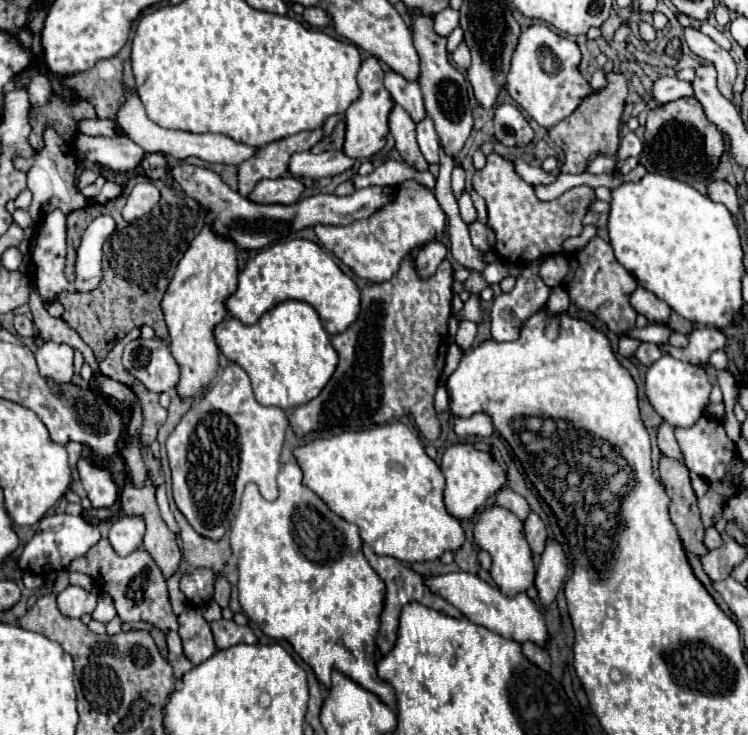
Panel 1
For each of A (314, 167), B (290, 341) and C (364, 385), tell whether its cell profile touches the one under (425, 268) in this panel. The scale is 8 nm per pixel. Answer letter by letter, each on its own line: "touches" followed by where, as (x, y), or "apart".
A: apart
B: apart
C: touches (417, 271)

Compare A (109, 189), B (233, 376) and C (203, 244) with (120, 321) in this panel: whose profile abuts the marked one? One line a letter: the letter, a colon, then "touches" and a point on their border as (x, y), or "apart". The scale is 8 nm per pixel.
A: touches (108, 200)
B: apart
C: touches (171, 279)

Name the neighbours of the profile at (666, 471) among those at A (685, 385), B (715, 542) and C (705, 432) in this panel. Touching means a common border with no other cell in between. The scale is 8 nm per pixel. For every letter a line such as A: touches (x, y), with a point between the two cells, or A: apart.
A: apart
B: touches (703, 540)
C: touches (687, 468)

